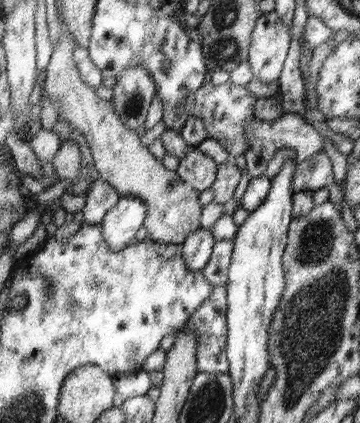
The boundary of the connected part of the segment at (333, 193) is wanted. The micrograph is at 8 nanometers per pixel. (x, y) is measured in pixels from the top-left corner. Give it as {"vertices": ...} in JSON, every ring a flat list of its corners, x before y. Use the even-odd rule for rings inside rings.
{"vertices":[[323,151,306,158,298,163,298,170,294,174,294,193,299,191,315,191,328,189,328,200,341,208,344,193,334,180,332,163,327,153]]}

